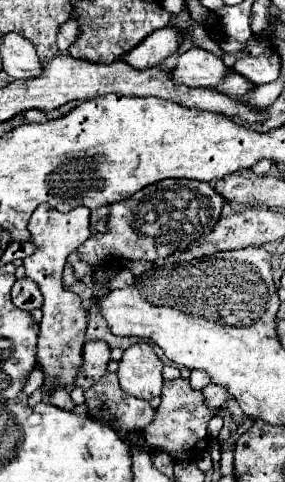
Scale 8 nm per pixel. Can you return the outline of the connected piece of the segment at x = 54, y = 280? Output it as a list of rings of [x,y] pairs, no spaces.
[[[40,206],[30,222],[28,230],[32,234],[32,242],[36,246],[34,254],[24,258],[26,266],[26,276],[32,278],[42,294],[44,294],[44,304],[42,304],[42,324],[40,324],[40,334],[38,334],[38,366],[42,366],[46,378],[44,384],[46,388],[54,388],[54,380],[60,384],[72,388],[72,382],[78,374],[78,368],[82,364],[82,346],[84,346],[84,332],[86,332],[86,310],[82,306],[82,298],[68,290],[62,284],[62,270],[66,266],[66,258],[72,250],[76,250],[80,244],[84,244],[90,238],[90,210],[88,208],[76,208],[66,214],[52,210],[52,206]]]

